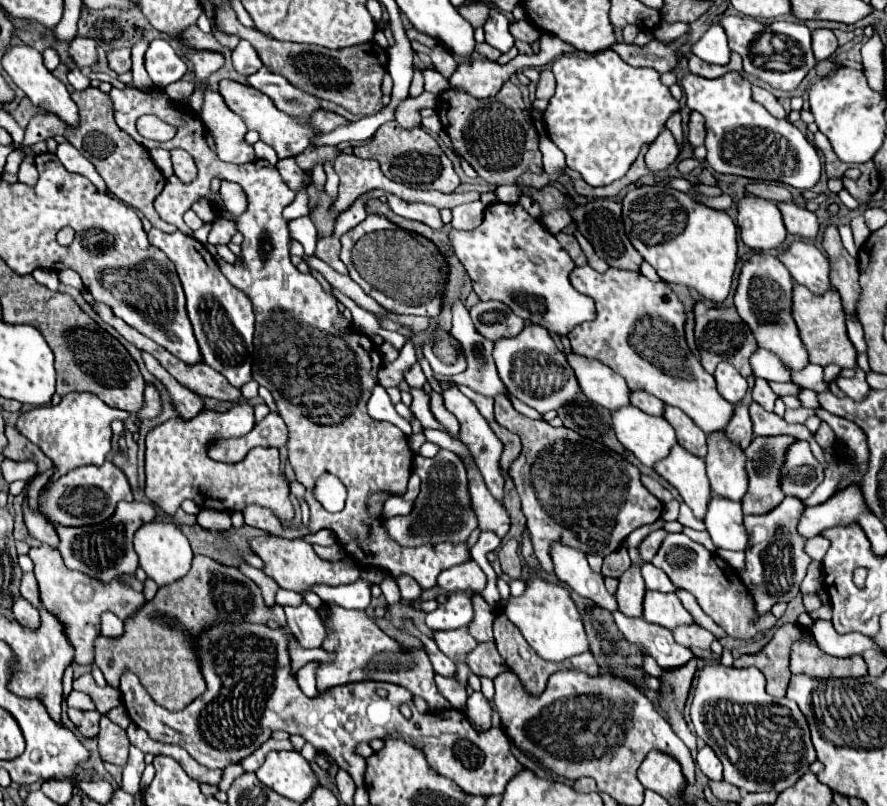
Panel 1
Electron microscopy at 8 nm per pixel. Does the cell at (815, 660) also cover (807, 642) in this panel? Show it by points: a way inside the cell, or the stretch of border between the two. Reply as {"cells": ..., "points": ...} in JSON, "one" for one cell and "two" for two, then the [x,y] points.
{"cells":"one","points":[[808,651]]}

